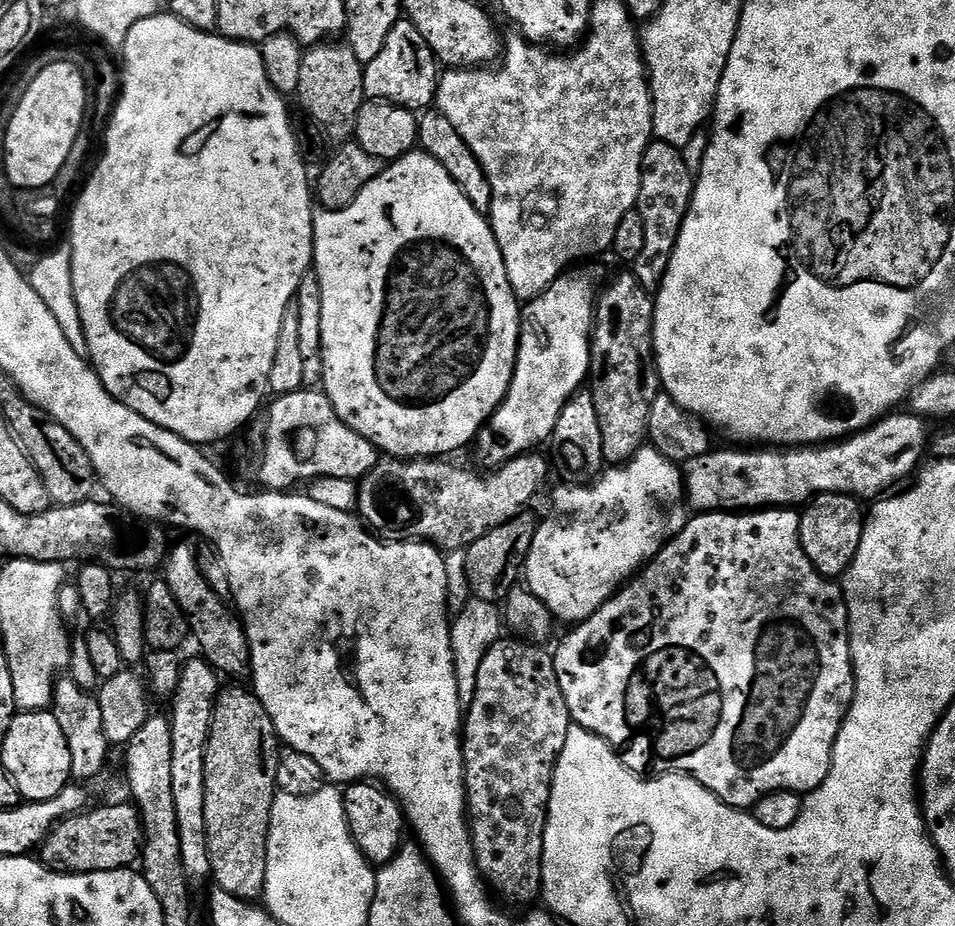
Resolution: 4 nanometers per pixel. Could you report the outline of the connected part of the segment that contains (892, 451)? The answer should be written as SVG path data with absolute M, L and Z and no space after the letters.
M896 410L860 432L854 432L842 440L827 444L760 446L755 450L741 450L736 446L728 446L732 448L724 448L721 452L713 450L698 458L690 458L682 466L686 504L693 513L699 514L701 512L755 512L765 508L796 510L811 504L817 496L826 494L852 496L861 502L875 502L885 494L891 493L895 489L892 488L895 484L902 483L908 475L911 477L921 467L920 459L923 458L924 452L926 456L926 449L930 444L928 427L930 424L925 417L915 415L908 410Z

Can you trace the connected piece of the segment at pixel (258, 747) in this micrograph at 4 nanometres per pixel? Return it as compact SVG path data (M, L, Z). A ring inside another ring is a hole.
M225 687L216 698L206 742L206 842L210 852L212 880L215 887L234 894L234 898L256 902L263 897L266 882L266 850L272 817L272 804L278 795L276 771L282 744L270 722L270 714L247 687Z

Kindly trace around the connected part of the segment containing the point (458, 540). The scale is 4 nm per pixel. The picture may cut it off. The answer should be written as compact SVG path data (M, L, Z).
M533 450L517 456L508 464L489 471L480 477L479 471L467 472L464 468L455 468L440 458L384 458L372 467L358 484L359 519L369 529L378 531L379 539L385 542L427 542L441 550L448 548L467 549L469 544L482 538L494 526L502 526L508 520L521 515L524 508L540 492L540 487L548 480L550 460L547 455L539 456Z

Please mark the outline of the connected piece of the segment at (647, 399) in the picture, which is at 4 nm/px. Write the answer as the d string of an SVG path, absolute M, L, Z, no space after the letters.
M628 270L605 283L596 302L596 322L592 325L592 370L590 391L594 410L598 410L598 430L602 430L602 450L609 465L625 464L648 440L650 406L662 394L660 375L656 369L656 351L652 341L652 327L656 306L653 293L638 282L635 271Z

